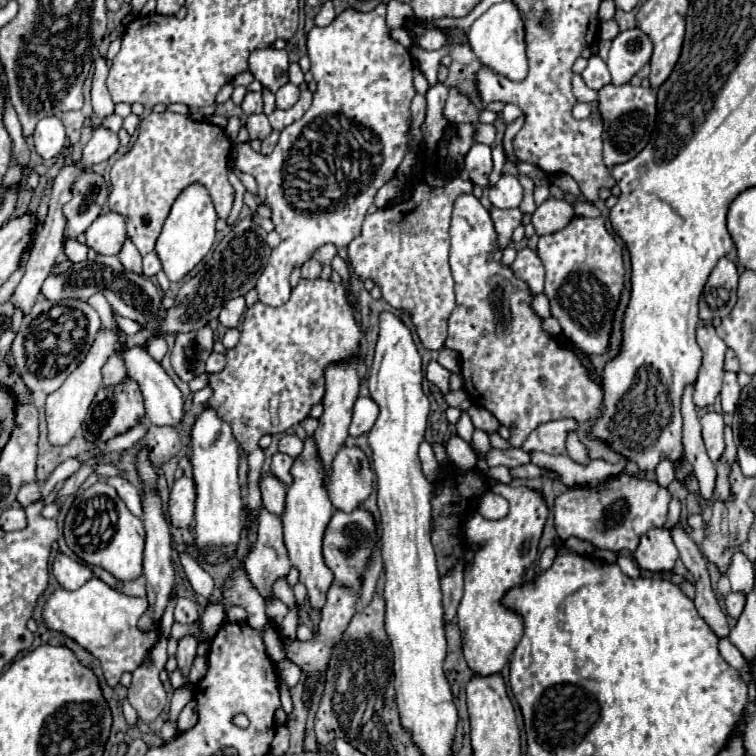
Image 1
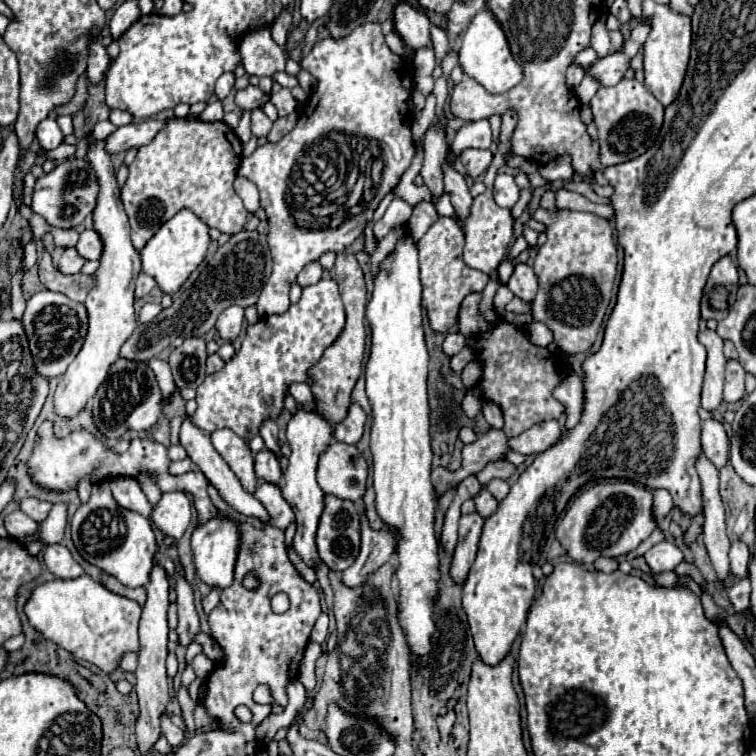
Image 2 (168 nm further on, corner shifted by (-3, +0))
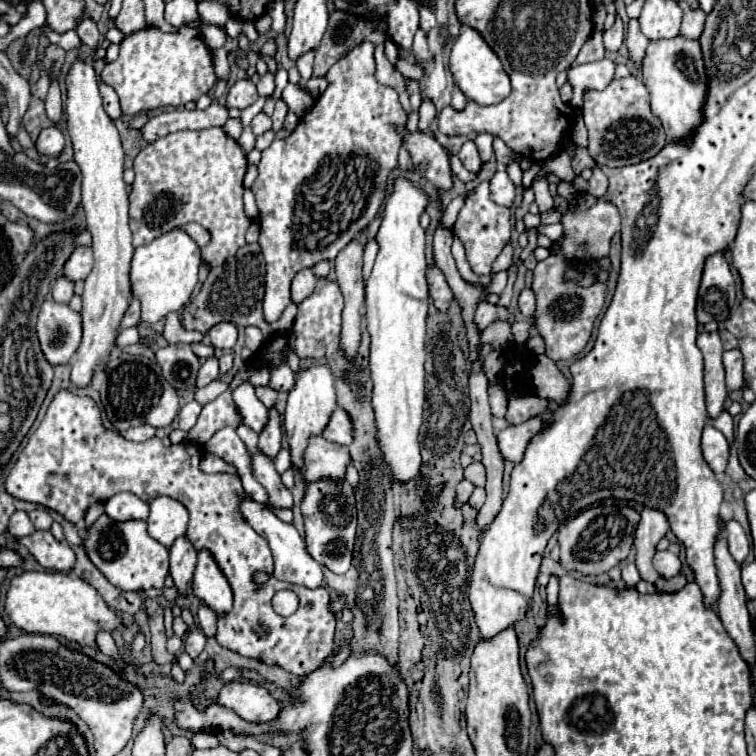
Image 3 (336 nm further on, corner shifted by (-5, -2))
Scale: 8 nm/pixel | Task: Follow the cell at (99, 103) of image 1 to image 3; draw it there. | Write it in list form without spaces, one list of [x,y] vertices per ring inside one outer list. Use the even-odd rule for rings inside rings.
[[[85,17],[85,19],[81,21],[81,25],[79,25],[75,31],[77,31],[77,35],[81,37],[81,41],[83,41],[85,45],[89,45],[91,49],[95,49],[95,55],[97,55],[99,59],[105,59],[105,49],[99,45],[99,31],[97,31],[97,25],[95,25],[89,17]]]

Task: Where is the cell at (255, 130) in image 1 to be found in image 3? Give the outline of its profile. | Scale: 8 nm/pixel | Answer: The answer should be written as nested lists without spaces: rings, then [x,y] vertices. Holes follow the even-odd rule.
[[[259,113],[259,115],[253,119],[251,129],[253,129],[253,133],[255,133],[255,135],[263,135],[265,131],[269,131],[269,129],[271,129],[271,119],[269,119],[265,113]]]

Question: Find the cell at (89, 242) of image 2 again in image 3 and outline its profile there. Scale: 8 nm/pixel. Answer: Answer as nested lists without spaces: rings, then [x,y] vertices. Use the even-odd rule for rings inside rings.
[[[75,247],[75,251],[65,263],[65,277],[71,281],[79,281],[79,279],[85,279],[91,269],[93,269],[93,249]]]

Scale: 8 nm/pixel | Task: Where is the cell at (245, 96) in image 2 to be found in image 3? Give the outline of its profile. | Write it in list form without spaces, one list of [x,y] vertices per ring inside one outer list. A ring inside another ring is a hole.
[[[243,79],[237,81],[229,93],[227,93],[227,107],[237,107],[237,109],[245,109],[249,105],[253,105],[257,101],[257,89],[255,83],[251,79]]]

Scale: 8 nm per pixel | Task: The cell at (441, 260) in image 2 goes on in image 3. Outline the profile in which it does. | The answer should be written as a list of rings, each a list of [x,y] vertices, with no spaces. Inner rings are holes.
[[[431,263],[427,267],[427,283],[429,283],[429,295],[433,299],[433,305],[441,311],[441,313],[447,313],[451,303],[455,301],[455,295],[449,287],[449,283],[445,283],[445,275],[441,275],[441,269]]]

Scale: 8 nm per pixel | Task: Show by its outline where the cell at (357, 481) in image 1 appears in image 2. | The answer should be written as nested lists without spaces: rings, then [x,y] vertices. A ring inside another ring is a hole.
[[[331,441],[319,455],[317,483],[325,493],[359,503],[365,493],[367,463],[355,445]]]

